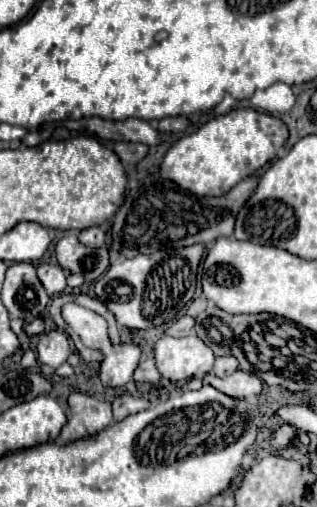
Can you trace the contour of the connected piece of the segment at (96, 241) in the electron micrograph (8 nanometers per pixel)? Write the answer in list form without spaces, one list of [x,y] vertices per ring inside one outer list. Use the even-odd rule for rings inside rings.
[[[98,225],[88,227],[88,229],[82,229],[80,235],[78,235],[78,239],[84,245],[88,245],[88,247],[102,247],[106,243],[106,235],[104,235],[102,227],[98,227]]]

